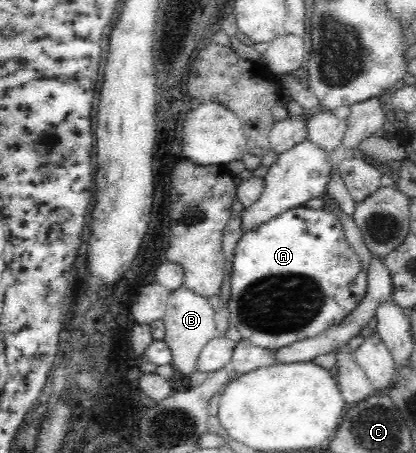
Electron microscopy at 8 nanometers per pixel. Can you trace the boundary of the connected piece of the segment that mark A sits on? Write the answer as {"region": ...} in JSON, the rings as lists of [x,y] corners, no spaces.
{"region":[[[304,205],[282,212],[282,214],[278,214],[278,217],[270,218],[270,220],[260,224],[254,230],[242,232],[241,237],[236,242],[233,259],[230,264],[230,295],[229,299],[226,300],[227,309],[229,310],[229,326],[238,329],[238,332],[241,333],[241,340],[270,350],[290,346],[293,342],[315,337],[332,325],[340,324],[344,316],[355,309],[356,304],[364,298],[367,291],[367,271],[360,267],[358,255],[356,255],[355,250],[346,241],[344,227],[342,227],[339,218],[331,211],[327,212],[324,209],[312,210],[312,208],[305,207]]]}

